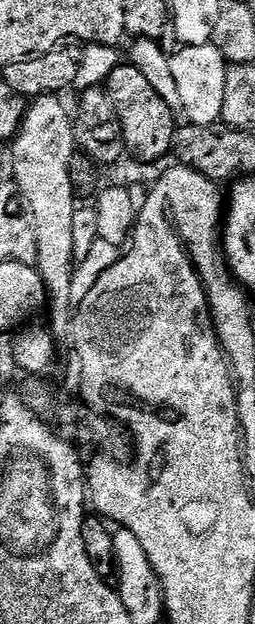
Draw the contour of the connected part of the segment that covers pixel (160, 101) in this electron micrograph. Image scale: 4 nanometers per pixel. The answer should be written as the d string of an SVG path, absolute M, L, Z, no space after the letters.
M122 64L111 72L107 89L117 104L117 113L121 115L121 129L125 132L128 149L137 158L147 162L166 157L174 149L179 129L179 121L173 115L170 99L165 98L143 76L143 72L132 64Z

